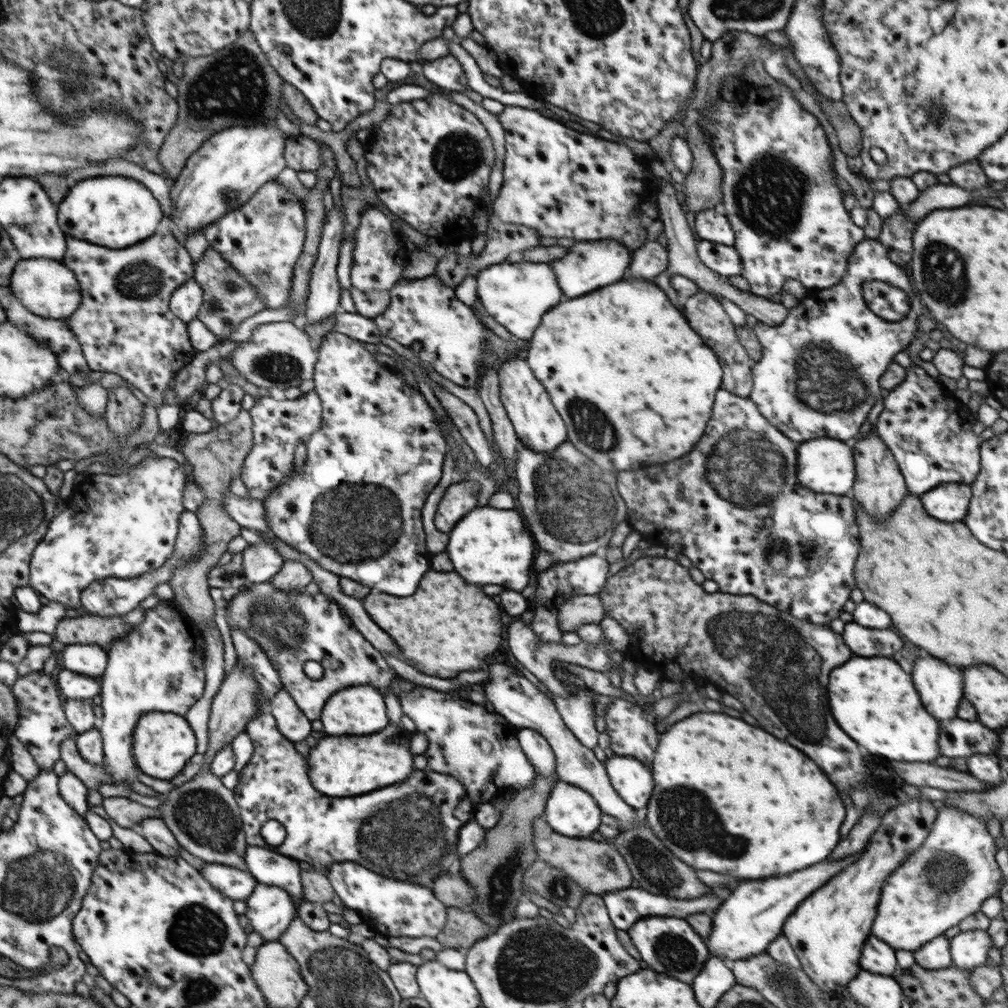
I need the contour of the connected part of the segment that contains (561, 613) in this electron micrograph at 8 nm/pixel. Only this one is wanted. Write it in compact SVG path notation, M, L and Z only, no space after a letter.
M598 595L572 596L561 604L556 611L560 630L574 631L576 627L586 623L596 623L605 617L604 605Z

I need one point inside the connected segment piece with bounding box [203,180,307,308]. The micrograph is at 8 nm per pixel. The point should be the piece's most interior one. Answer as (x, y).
(262, 240)

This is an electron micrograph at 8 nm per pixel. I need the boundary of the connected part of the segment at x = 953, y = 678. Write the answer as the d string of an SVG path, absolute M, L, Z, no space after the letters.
M916 658L914 662L914 686L922 698L924 708L938 720L954 718L960 698L964 696L962 674L952 670L938 658Z

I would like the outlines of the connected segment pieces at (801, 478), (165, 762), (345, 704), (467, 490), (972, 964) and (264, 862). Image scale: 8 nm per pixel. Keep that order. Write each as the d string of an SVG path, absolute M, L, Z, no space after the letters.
M820 438L808 440L798 446L798 481L811 491L831 495L850 495L856 480L854 470L854 451L844 441L838 439Z
M154 712L150 716L142 716L142 724L138 724L138 744L133 745L134 756L138 756L138 768L146 772L152 778L158 780L172 780L178 774L182 774L184 766L188 764L190 758L196 755L196 737L193 728L184 717L174 712Z
M370 684L340 689L338 693L330 696L330 699L323 708L323 731L326 734L330 734L330 736L340 736L340 734L370 734L370 732L383 730L384 726L388 726L389 724L384 696Z
M473 480L452 484L438 503L434 516L436 528L440 532L450 532L454 528L454 522L458 522L464 514L477 507L479 494L479 485Z
M986 930L960 931L950 939L951 966L974 970L985 965L992 944Z
M259 846L246 847L246 866L262 884L278 886L303 899L299 861Z

